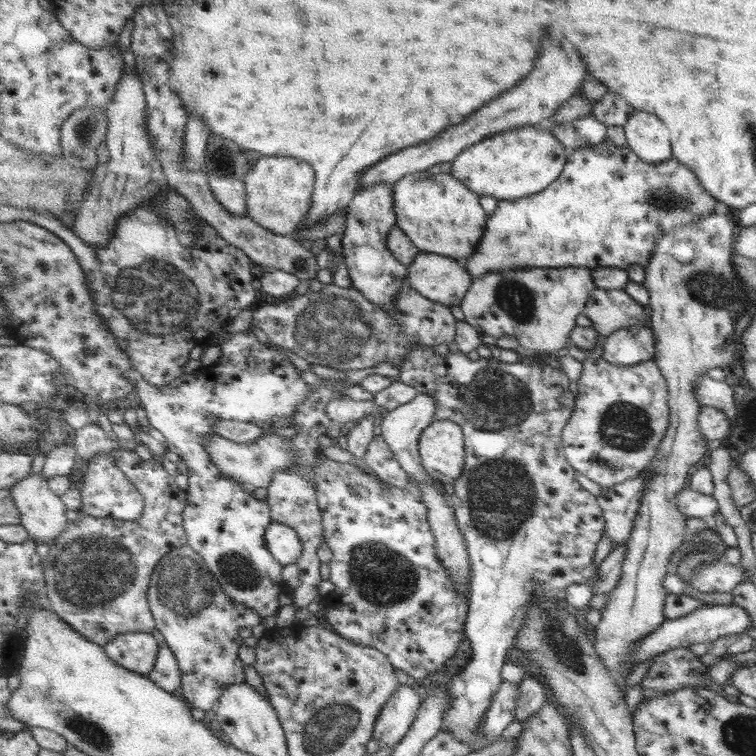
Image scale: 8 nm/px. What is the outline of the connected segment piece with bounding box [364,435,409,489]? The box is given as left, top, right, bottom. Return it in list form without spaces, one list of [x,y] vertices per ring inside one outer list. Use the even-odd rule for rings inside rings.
[[[382,435],[374,436],[367,448],[364,462],[385,483],[397,486],[397,488],[407,488],[407,484],[409,484],[408,472],[399,464],[394,452]]]

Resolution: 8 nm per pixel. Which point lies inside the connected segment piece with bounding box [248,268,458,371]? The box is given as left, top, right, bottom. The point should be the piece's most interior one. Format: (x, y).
(337, 327)

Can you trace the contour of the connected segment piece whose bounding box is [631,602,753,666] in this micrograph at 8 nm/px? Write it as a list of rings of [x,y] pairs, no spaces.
[[[722,602],[717,605],[705,605],[695,608],[691,614],[686,614],[677,619],[665,619],[655,631],[651,632],[638,643],[636,648],[632,648],[631,662],[633,666],[651,660],[658,654],[679,648],[689,648],[694,644],[710,644],[721,636],[728,634],[739,634],[747,632],[747,629],[753,628],[749,616],[741,606],[735,606]]]

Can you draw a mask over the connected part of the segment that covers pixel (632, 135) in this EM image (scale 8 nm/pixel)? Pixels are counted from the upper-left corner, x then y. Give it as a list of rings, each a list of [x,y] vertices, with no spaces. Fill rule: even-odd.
[[[634,109],[623,127],[628,146],[644,162],[658,164],[675,158],[669,127],[651,111]]]

